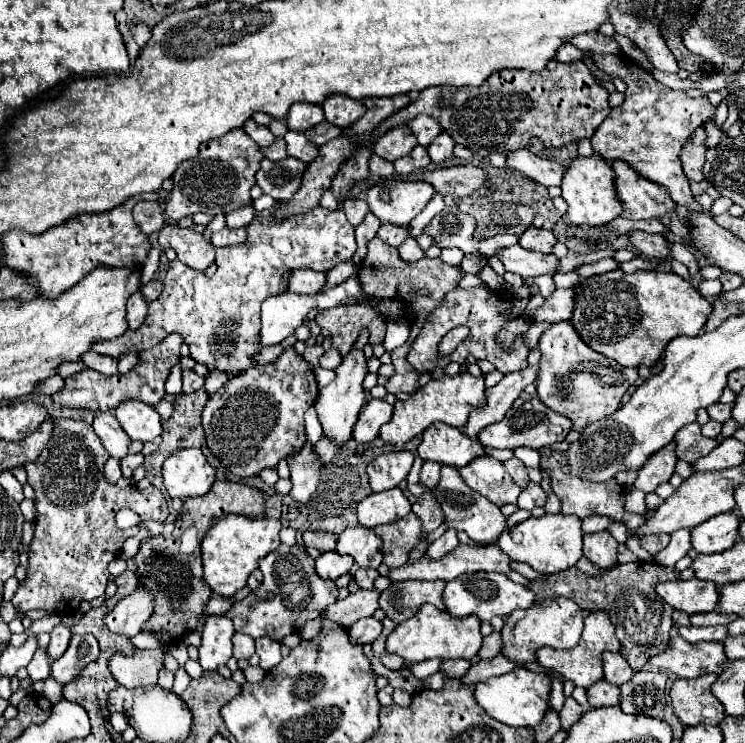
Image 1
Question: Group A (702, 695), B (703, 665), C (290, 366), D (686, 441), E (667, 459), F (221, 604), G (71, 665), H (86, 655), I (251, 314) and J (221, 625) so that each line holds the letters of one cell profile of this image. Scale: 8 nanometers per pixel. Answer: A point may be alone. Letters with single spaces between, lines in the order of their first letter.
A
B
C
D
E
F
G H
I
J

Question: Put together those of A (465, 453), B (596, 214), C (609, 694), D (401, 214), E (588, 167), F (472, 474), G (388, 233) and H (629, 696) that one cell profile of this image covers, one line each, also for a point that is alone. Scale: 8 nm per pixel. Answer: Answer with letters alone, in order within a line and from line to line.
A
B E
C
D
F
G
H

